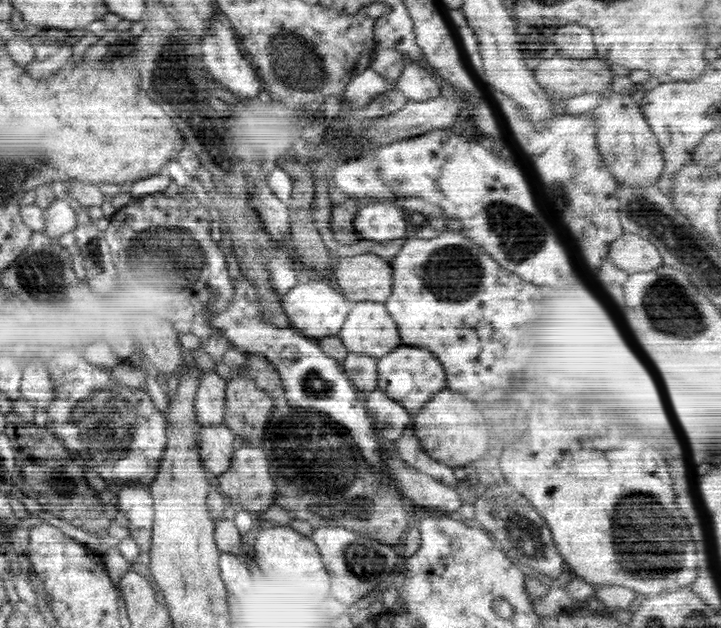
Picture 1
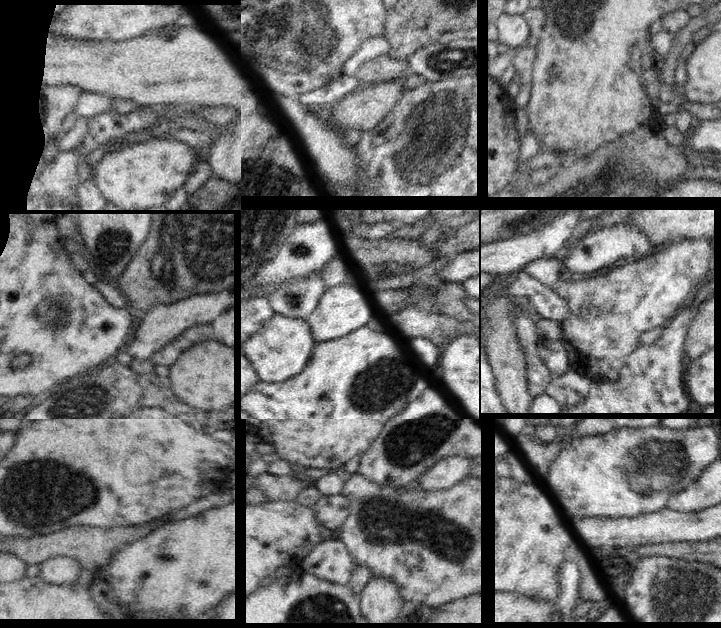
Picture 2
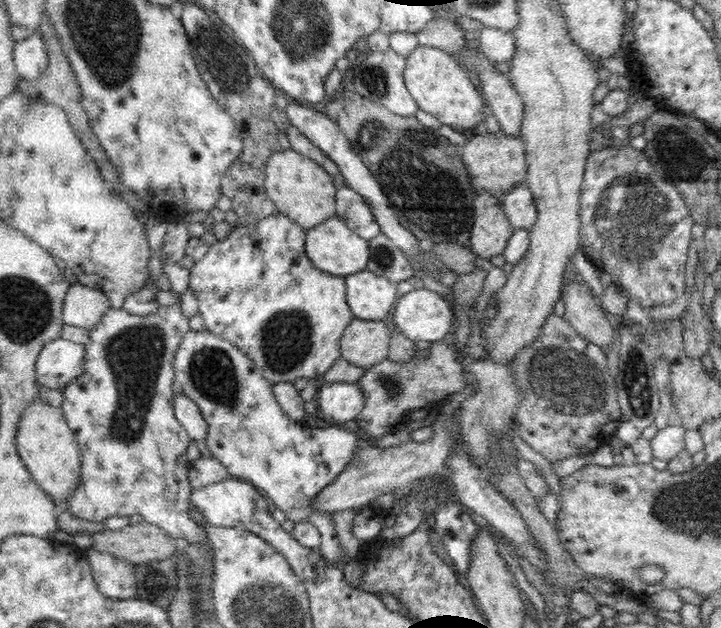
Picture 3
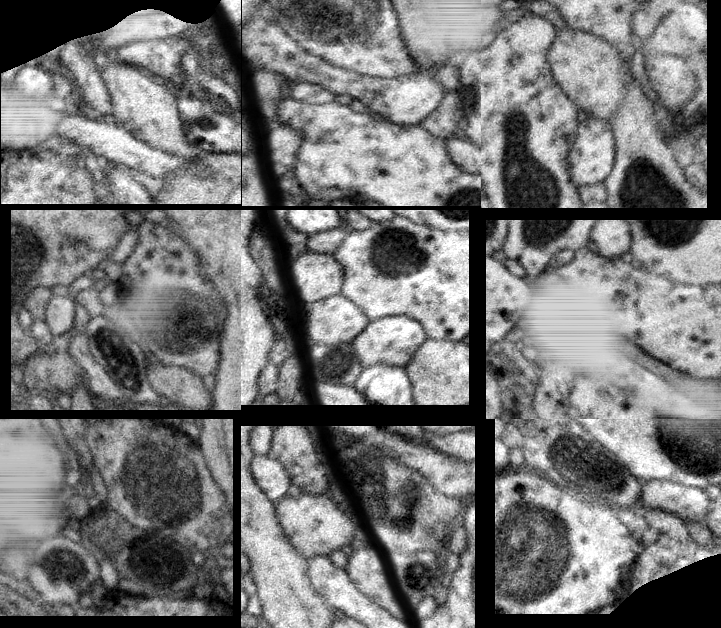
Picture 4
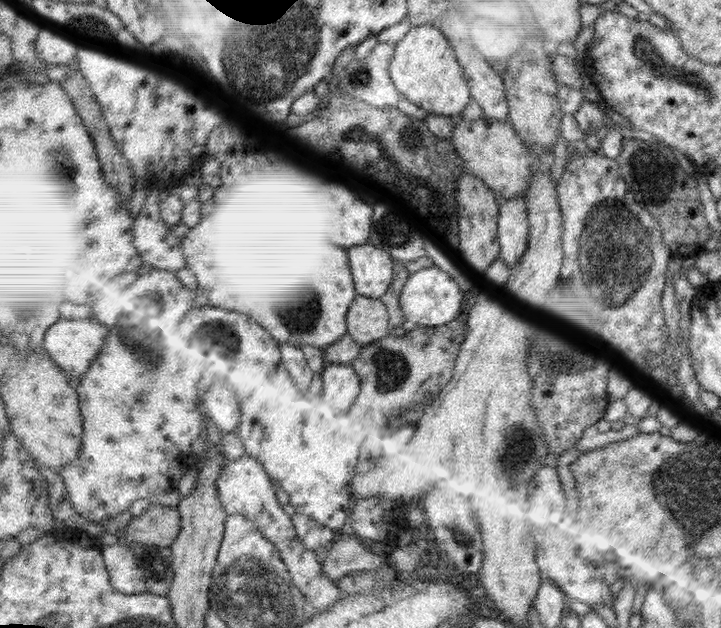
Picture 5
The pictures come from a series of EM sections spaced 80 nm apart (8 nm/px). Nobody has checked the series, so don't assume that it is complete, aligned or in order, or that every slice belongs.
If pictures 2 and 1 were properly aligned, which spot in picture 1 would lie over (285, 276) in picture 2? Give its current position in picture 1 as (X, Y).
(340, 390)

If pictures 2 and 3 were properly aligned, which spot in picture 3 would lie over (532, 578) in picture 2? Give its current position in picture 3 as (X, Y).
(102, 491)

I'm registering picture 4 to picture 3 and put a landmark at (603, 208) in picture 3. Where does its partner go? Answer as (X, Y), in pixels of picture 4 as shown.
(193, 484)

